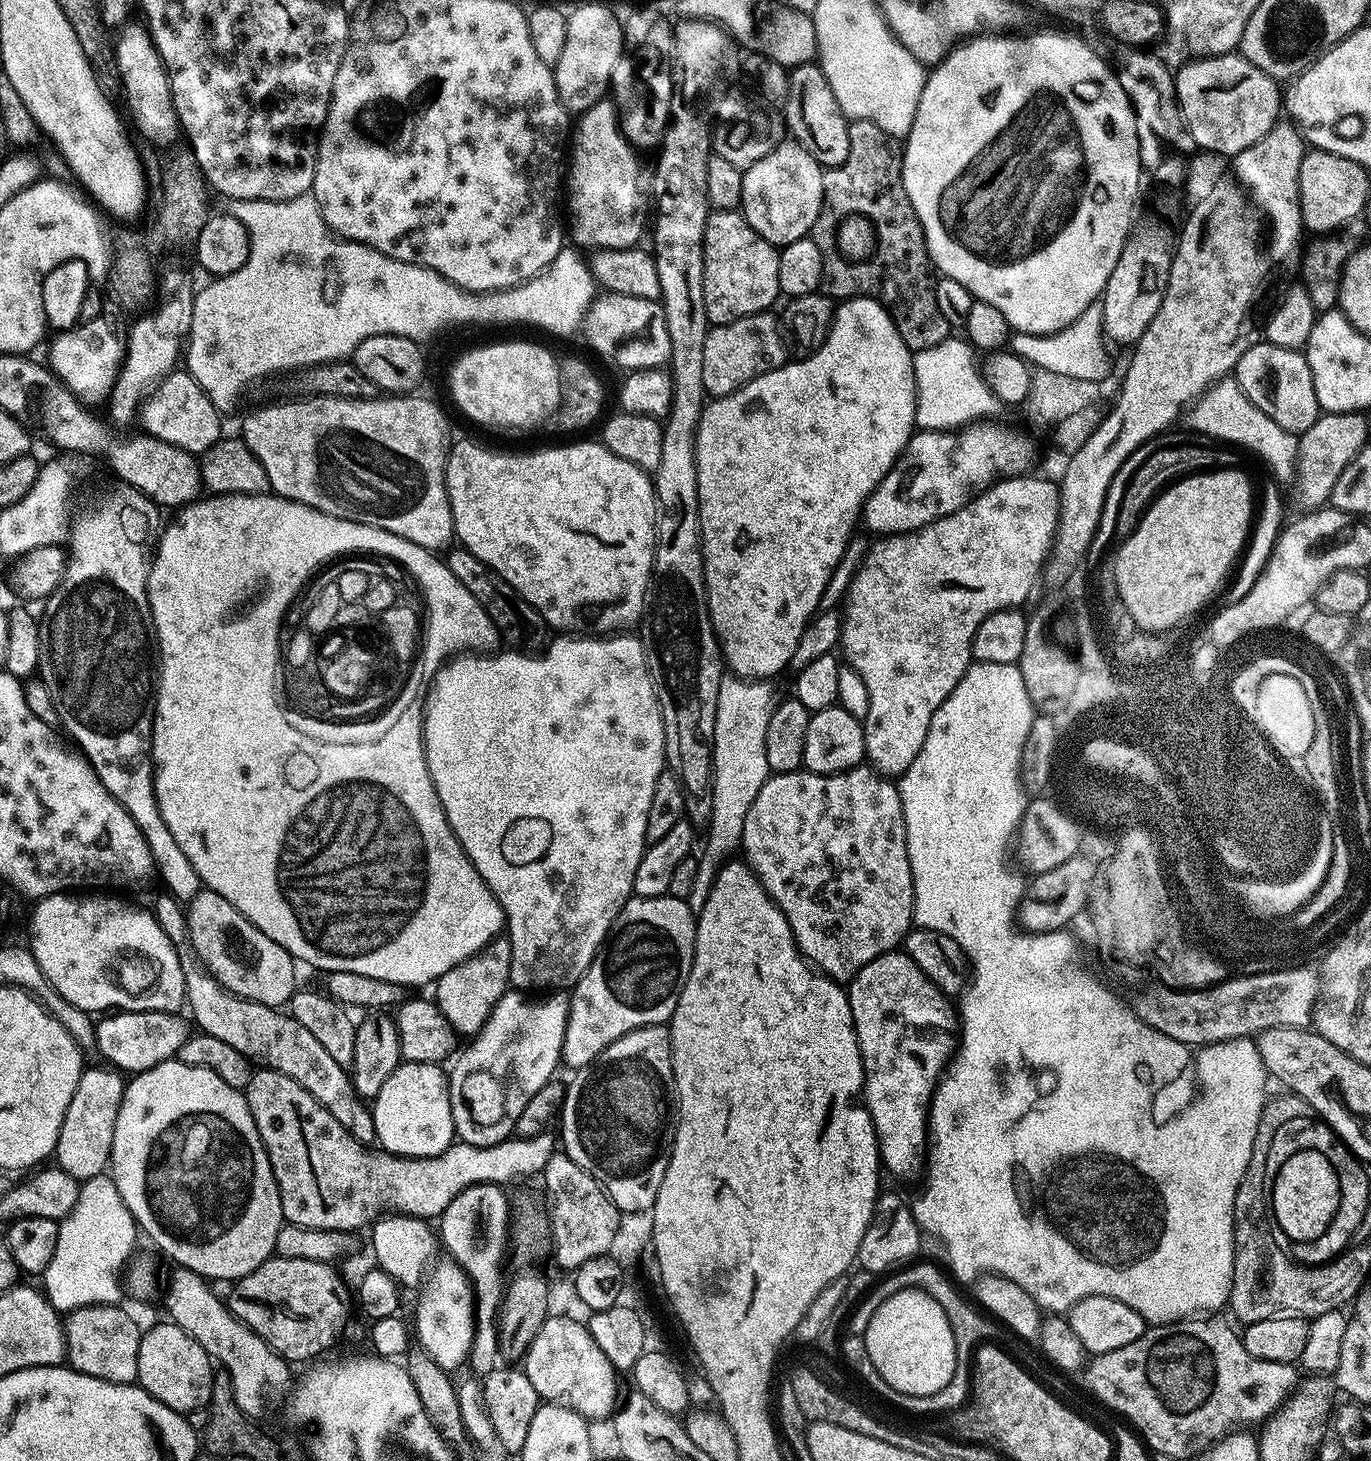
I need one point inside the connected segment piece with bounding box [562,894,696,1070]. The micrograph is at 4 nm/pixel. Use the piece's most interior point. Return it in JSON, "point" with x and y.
{"point":[633,981]}

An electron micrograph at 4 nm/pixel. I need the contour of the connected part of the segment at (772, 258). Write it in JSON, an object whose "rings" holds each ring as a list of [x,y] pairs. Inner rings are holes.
{"rings":[[[716,214],[704,230],[704,280],[702,283],[702,307],[712,326],[735,324],[736,321],[751,318],[769,311],[768,307],[781,295],[778,286],[779,251],[773,245],[765,244],[740,214]]]}

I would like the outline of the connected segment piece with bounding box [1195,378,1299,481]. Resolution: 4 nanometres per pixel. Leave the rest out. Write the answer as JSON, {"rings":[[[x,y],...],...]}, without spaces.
{"rings":[[[1226,378],[1213,385],[1200,398],[1196,410],[1196,426],[1202,433],[1254,452],[1266,462],[1277,481],[1295,477],[1298,470],[1299,437],[1282,430],[1276,422],[1254,407],[1237,386],[1235,379]]]}

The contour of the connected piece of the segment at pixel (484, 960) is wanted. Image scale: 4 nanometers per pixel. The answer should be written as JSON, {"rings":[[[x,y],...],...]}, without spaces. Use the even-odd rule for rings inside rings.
{"rings":[[[499,936],[492,940],[481,952],[465,960],[458,967],[451,968],[435,981],[434,1003],[440,1009],[452,1031],[461,1037],[471,1038],[487,1022],[494,1006],[509,991],[509,964],[512,957],[512,944],[507,937]]]}

